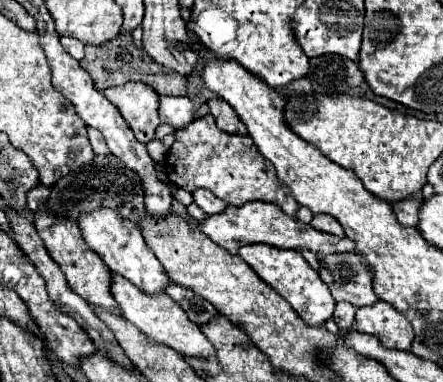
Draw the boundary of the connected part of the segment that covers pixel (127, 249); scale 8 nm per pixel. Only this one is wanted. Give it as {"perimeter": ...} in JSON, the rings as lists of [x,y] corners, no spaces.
{"perimeter":[[[95,209],[89,213],[83,211],[79,213],[77,223],[85,243],[99,253],[99,257],[105,261],[105,265],[111,271],[123,275],[125,279],[129,279],[133,285],[137,285],[141,291],[147,291],[147,293],[157,293],[167,287],[169,277],[161,267],[161,263],[151,253],[151,249],[147,247],[147,243],[143,241],[143,235],[135,223],[127,223],[117,211],[111,211],[111,209]]]}

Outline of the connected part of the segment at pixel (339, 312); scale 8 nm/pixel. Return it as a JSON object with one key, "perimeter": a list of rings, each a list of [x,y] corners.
{"perimeter":[[[337,303],[335,307],[335,313],[333,313],[333,321],[345,329],[345,327],[351,327],[355,323],[355,307],[351,303]]]}

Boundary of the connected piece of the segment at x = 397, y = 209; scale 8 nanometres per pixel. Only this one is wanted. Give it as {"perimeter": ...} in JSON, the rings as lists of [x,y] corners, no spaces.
{"perimeter":[[[403,199],[397,203],[391,203],[393,213],[399,223],[407,227],[415,227],[419,221],[419,201],[417,199]]]}

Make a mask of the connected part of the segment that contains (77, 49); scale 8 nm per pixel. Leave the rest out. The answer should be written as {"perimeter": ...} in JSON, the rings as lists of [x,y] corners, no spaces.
{"perimeter":[[[61,37],[61,45],[63,45],[63,49],[73,57],[73,59],[83,59],[83,43],[81,41],[77,41],[77,39],[73,39],[73,37]]]}

